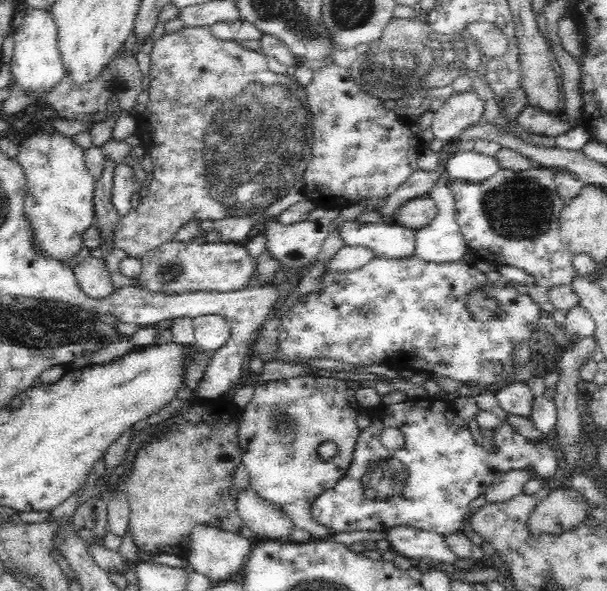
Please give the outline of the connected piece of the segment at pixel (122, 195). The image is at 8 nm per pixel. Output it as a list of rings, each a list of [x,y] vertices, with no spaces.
[[[118,163],[112,172],[111,202],[120,217],[132,210],[131,198],[137,196],[138,185],[130,164]]]

